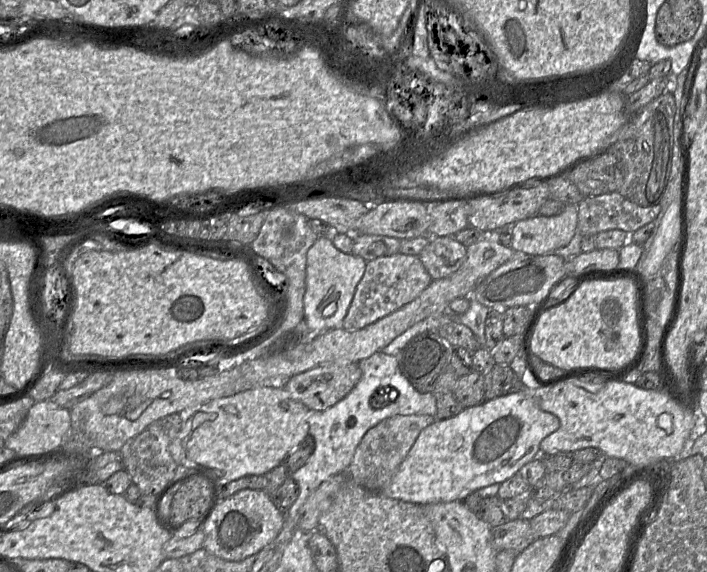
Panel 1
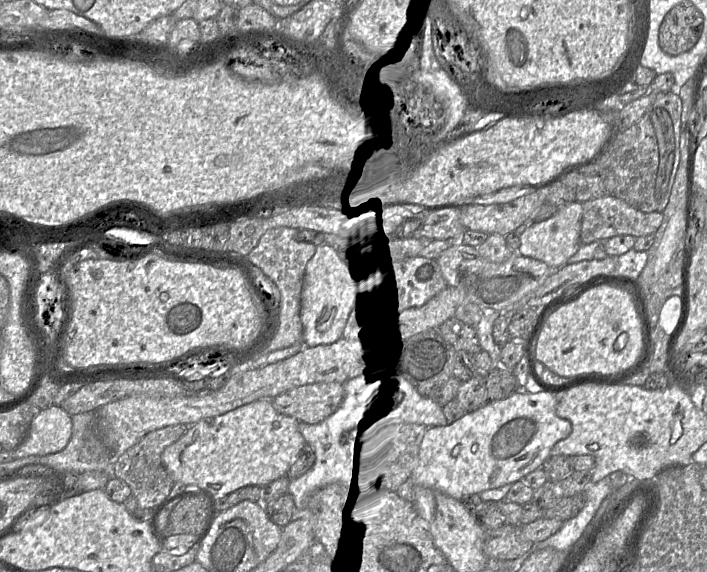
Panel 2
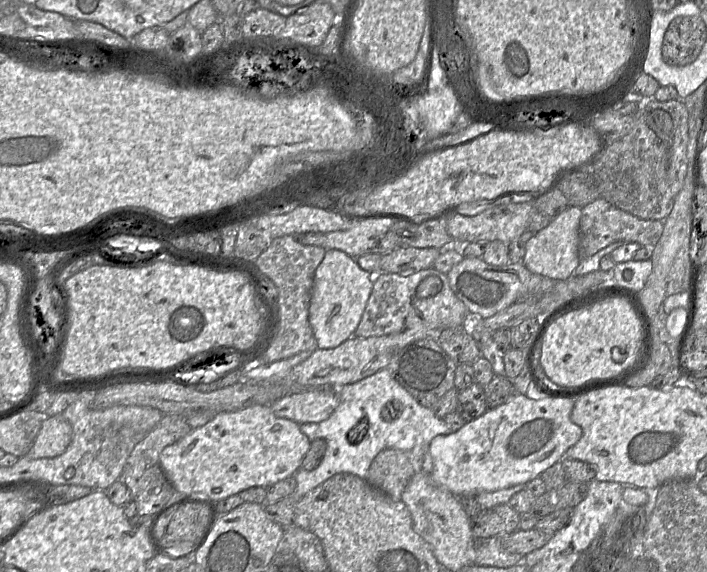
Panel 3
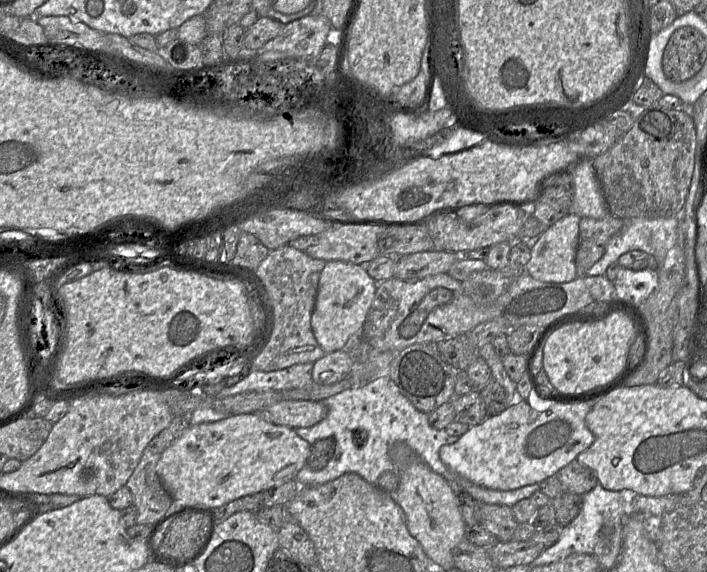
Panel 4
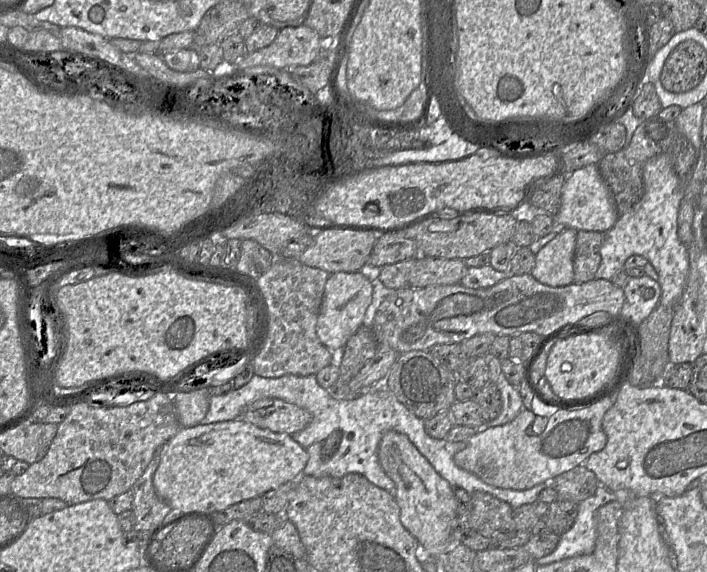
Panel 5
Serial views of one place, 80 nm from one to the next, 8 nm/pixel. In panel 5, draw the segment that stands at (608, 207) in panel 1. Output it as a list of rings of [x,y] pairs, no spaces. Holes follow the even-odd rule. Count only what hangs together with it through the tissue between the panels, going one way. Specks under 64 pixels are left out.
[[[580,230],[576,235],[574,256],[574,283],[595,279],[601,262],[600,248],[605,232]]]

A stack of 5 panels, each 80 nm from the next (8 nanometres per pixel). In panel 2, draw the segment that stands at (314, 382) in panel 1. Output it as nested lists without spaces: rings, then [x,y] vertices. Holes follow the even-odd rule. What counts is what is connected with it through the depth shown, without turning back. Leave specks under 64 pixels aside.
[[[314,383],[288,390],[271,401],[275,409],[299,422],[316,424],[332,415],[345,397],[345,383]]]

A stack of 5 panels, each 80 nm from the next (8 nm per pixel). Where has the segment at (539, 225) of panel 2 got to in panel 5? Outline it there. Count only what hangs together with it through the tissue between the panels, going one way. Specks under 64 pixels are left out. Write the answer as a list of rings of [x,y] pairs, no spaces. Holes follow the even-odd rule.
[[[558,228],[555,237],[535,255],[531,275],[540,283],[562,287],[574,283],[576,230]]]

